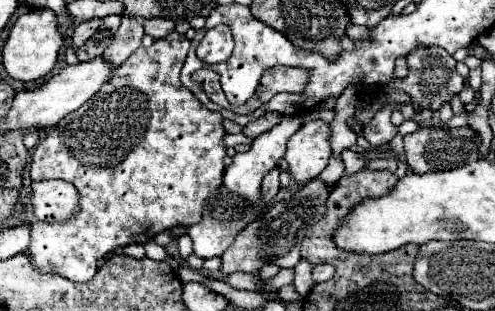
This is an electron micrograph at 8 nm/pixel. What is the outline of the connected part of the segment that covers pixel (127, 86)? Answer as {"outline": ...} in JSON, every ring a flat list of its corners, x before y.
{"outline":[[171,32,167,34,167,38,155,40,149,48,137,48,127,62,123,62,121,66,117,66,117,70,113,70,113,76,107,84,101,86,101,90,95,94,95,98,91,98,91,102,85,102,79,110,75,110,75,114,63,118,63,122,59,122,59,126,47,130,47,136,43,136,39,140,39,146,33,152,33,162,31,162,31,180,49,180,49,178,61,178,71,182,77,192,79,192,79,210,65,222,35,222,31,226,31,246,29,246,29,254,31,254,31,262,33,266,37,266,39,270,47,270,47,272,57,272,63,274,65,278,73,280,73,282,89,282,95,276,98,267,97,260,103,258,109,250,115,250,117,246,127,246,127,244,145,244,149,240,153,240,159,232,163,230,171,230,179,224,191,226,195,222,199,222,201,212,203,212,203,202,215,194,215,190,223,184,223,174,221,170,225,170,223,166,223,158,225,158,225,144,223,144,223,116,219,116,217,112,207,110,191,92,185,92,185,86,179,80,179,72,181,66,185,62,189,50,189,40,179,34,179,32]]}

